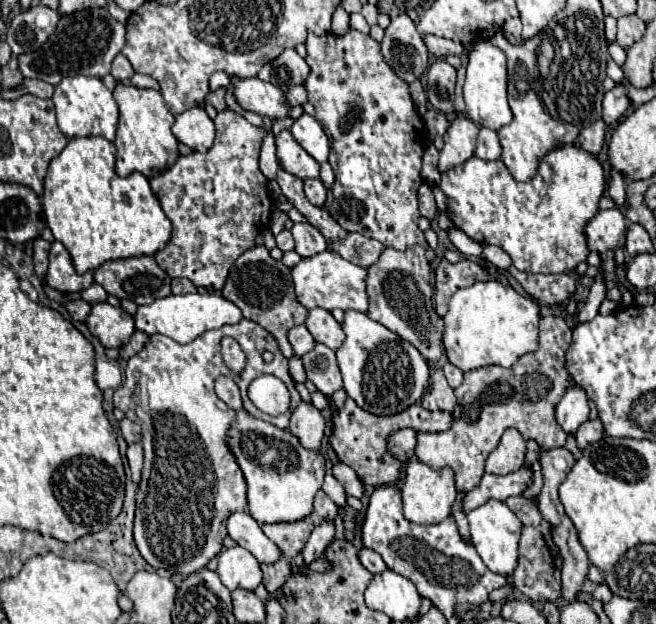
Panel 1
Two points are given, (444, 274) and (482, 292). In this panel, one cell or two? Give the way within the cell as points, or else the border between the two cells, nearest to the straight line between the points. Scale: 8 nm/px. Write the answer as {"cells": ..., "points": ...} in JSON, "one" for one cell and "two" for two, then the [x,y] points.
{"cells":"two","points":[[443,318],[447,314],[449,301],[457,289],[470,287],[478,282],[492,281],[496,277]]}

